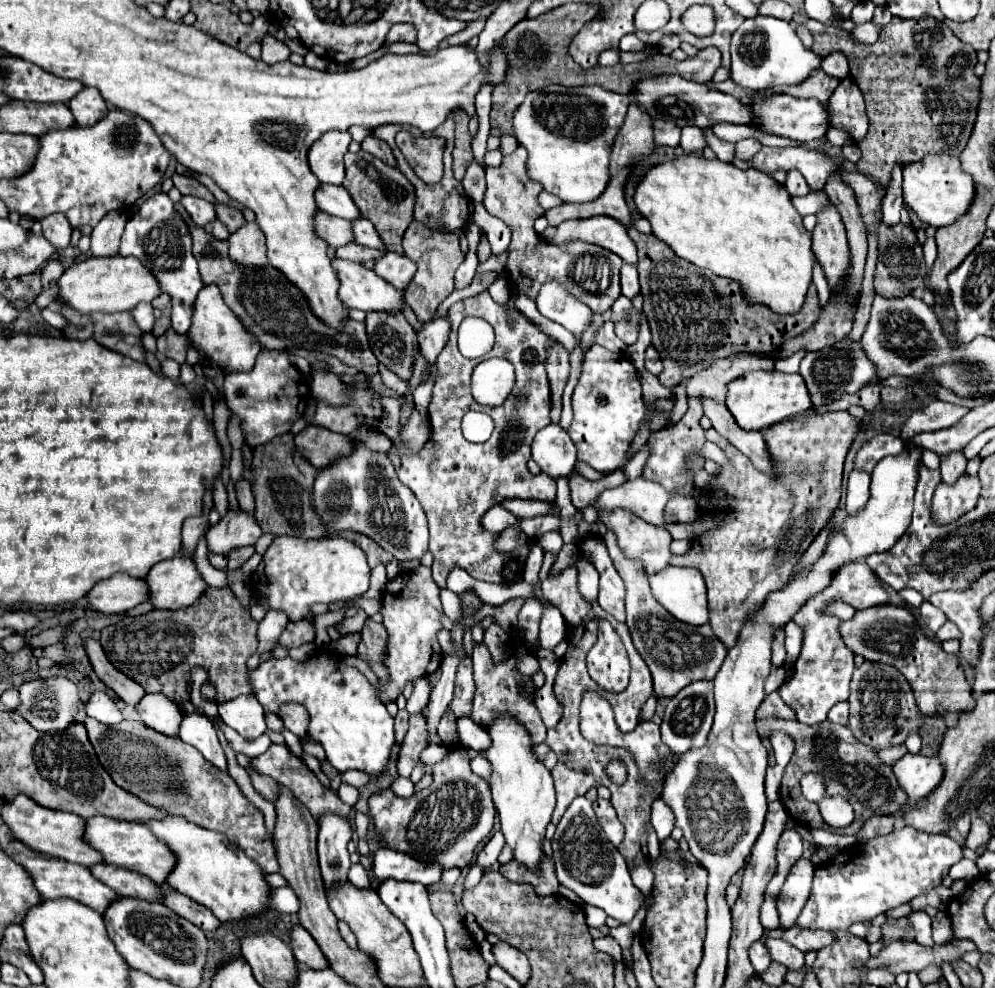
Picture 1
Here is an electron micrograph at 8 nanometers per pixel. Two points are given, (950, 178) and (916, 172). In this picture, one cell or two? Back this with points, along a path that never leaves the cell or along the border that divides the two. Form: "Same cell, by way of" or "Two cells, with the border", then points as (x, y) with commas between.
Same cell, by way of (932, 176)

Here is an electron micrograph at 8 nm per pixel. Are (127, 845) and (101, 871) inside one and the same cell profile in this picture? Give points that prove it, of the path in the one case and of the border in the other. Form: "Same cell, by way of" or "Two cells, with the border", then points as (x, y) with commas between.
Two cells, with the border (103, 862), (138, 872), (138, 874), (153, 880), (155, 885), (162, 886)

